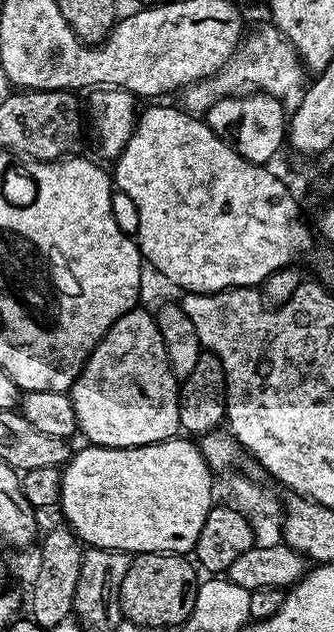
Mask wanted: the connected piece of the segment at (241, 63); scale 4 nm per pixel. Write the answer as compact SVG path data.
M273 26L258 28L251 36L249 33L243 39L234 55L219 72L213 76L205 76L203 80L196 80L185 89L184 108L191 114L205 114L217 100L245 93L247 89L264 92L267 96L286 98L289 92L297 93L303 87L302 72L304 73L303 65L281 30Z

